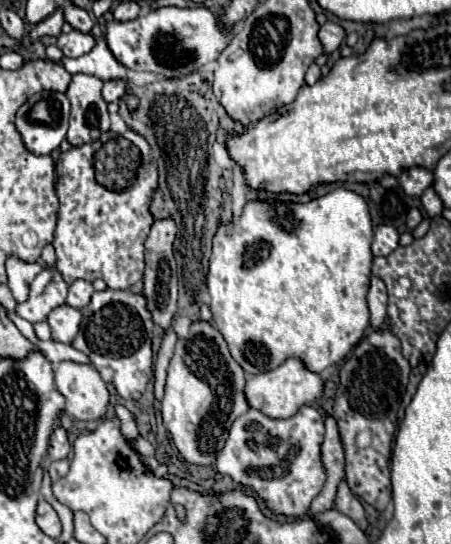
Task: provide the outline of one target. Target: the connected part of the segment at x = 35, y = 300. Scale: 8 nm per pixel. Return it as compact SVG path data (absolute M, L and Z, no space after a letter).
M42 266L42 272L30 284L28 300L16 304L16 314L32 324L42 322L46 320L48 310L52 310L52 306L60 306L60 302L64 302L66 292L68 292L68 284L64 282L58 268Z

